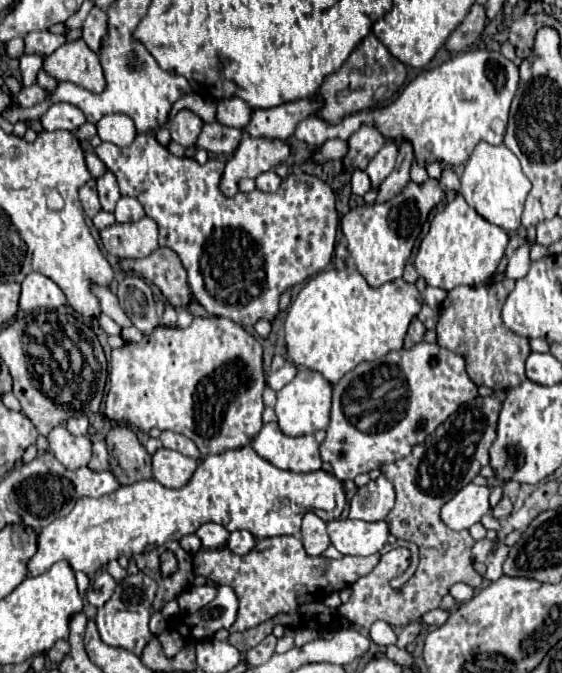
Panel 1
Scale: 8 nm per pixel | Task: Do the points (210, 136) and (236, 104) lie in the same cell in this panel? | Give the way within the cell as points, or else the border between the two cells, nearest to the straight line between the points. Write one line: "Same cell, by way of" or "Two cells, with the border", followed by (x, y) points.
Two cells, with the border (216, 121), (220, 122), (220, 124), (224, 124), (224, 126), (243, 129)

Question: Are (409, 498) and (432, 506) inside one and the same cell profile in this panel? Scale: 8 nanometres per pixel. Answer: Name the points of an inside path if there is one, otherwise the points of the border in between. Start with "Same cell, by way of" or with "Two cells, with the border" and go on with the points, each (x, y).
Same cell, by way of (421, 499)

